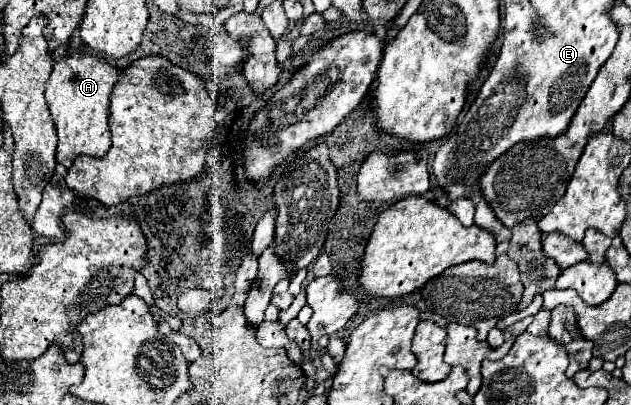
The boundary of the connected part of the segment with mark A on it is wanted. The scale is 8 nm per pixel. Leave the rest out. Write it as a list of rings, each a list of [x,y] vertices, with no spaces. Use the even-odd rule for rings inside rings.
[[[69,56],[55,62],[47,80],[45,100],[49,104],[51,118],[57,128],[59,146],[57,162],[69,168],[81,154],[103,158],[109,150],[109,96],[119,78],[119,72],[97,56]]]

